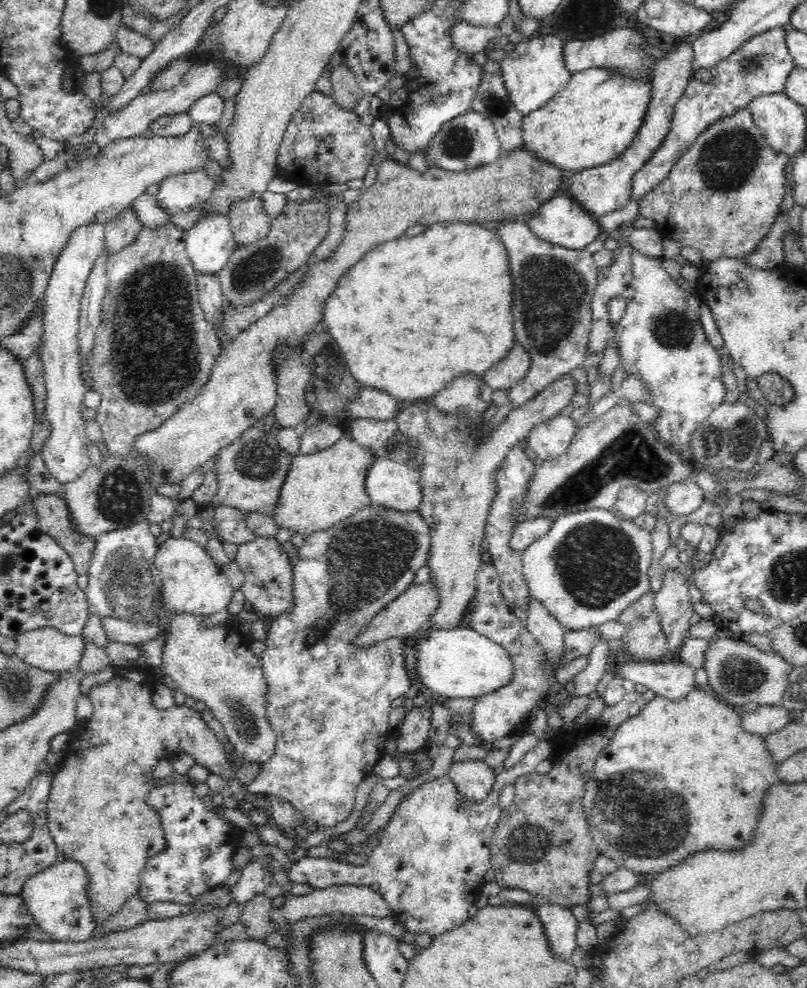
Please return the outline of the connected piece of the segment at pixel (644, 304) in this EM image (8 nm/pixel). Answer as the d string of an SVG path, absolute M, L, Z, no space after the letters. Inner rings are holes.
M621 240L619 248L611 250L613 262L607 267L598 269L595 296L592 298L592 330L587 342L588 355L604 353L610 340L618 344L620 355L620 370L624 374L636 374L644 380L651 394L649 404L656 407L660 416L654 421L652 428L657 437L667 447L678 452L691 463L692 434L712 414L712 411L724 403L726 385L722 381L722 358L719 350L706 338L698 312L690 312L688 295L681 292L675 278L670 277L662 267L663 257L651 257L640 253L632 245ZM612 298L625 298L627 312L619 323L611 324L608 313L608 302Z

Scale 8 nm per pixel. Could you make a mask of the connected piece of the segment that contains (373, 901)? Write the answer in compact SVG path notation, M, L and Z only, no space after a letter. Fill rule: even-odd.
M332 885L323 889L314 889L309 894L289 895L282 908L273 908L271 924L283 926L284 922L291 925L309 918L332 914L366 915L376 918L394 917L393 909L385 902L382 893L372 887L362 885Z

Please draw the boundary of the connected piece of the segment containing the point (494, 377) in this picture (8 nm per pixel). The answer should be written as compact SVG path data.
M517 342L513 346L514 348L512 348L507 358L500 360L482 376L484 383L493 390L508 390L520 379L523 379L528 374L530 366L532 366L532 359L530 359L524 346Z

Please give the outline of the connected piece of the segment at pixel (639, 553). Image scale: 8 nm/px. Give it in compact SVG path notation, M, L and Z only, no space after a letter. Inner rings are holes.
M582 509L556 517L551 529L523 550L523 574L530 596L540 601L564 628L582 630L618 619L628 606L650 590L648 572L654 558L650 533L650 528L642 529L614 510Z

